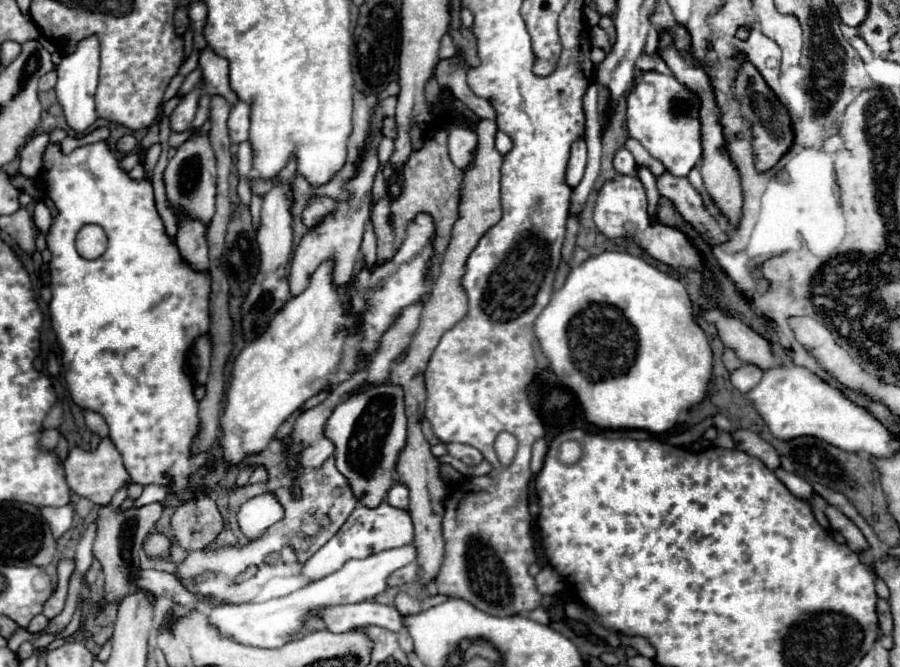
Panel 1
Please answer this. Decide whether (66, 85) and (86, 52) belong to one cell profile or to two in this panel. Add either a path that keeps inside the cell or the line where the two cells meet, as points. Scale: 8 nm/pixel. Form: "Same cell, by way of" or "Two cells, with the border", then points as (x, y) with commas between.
Same cell, by way of (76, 69)

